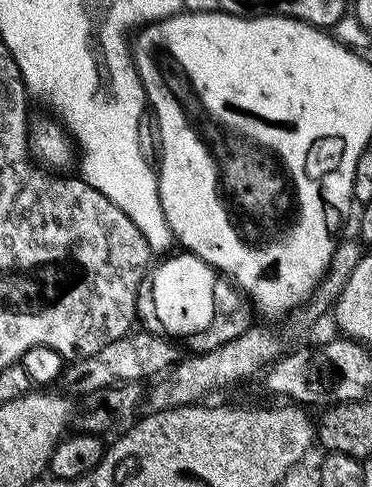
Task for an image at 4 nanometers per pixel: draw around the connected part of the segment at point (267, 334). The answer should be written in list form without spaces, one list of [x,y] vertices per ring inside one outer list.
[[[344,242],[339,243],[336,247],[335,254],[328,265],[320,283],[316,285],[315,290],[309,296],[307,301],[299,308],[292,309],[283,317],[284,333],[274,333],[273,327],[251,325],[246,331],[236,339],[226,342],[214,351],[203,352],[200,355],[195,354],[187,359],[181,359],[158,383],[153,389],[150,388],[146,396],[146,406],[151,413],[165,412],[168,409],[189,407],[197,400],[202,392],[214,389],[216,386],[224,386],[236,381],[238,378],[248,378],[255,370],[261,371],[267,367],[273,360],[280,355],[290,351],[296,351],[299,348],[307,347],[311,342],[312,334],[316,323],[320,320],[320,314],[326,310],[331,311],[339,298],[342,289],[345,288],[346,282],[352,273],[355,259],[348,258],[348,248]]]

